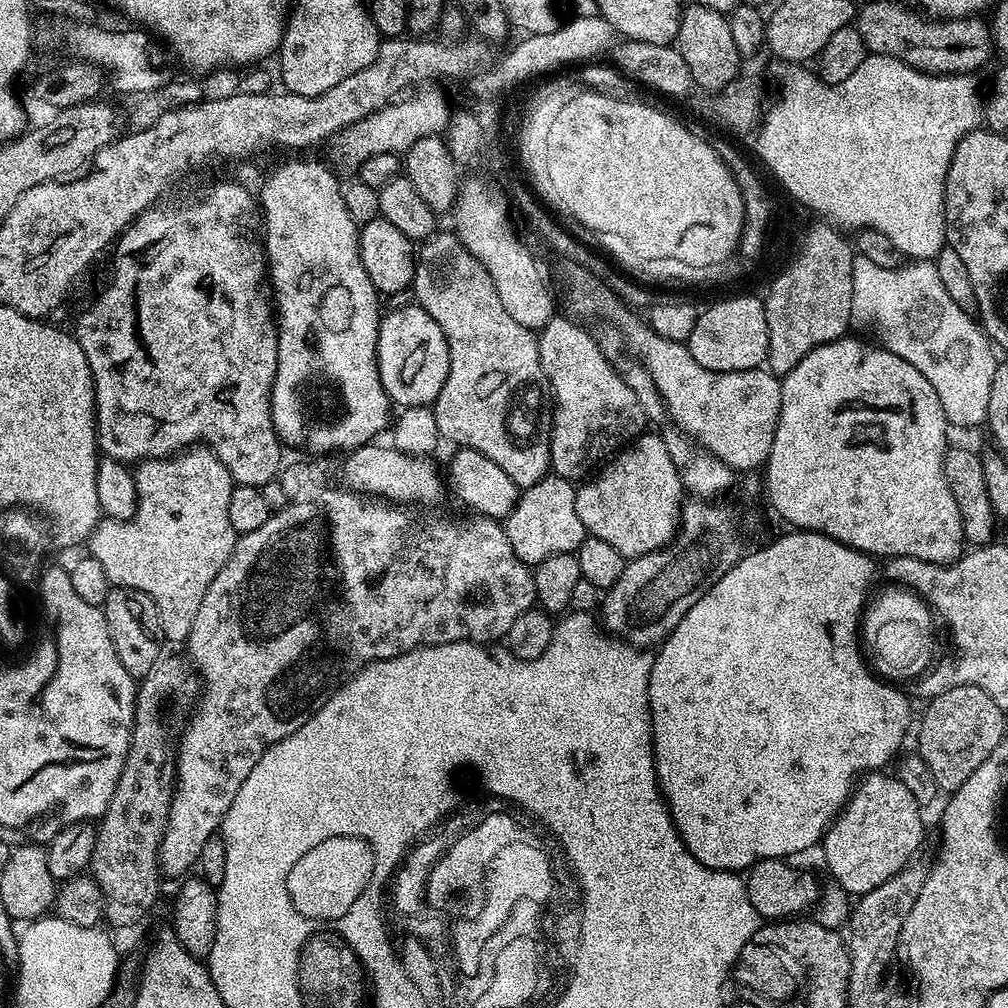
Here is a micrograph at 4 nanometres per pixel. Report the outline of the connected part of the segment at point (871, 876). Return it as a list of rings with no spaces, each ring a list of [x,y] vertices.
[[[867,773],[855,785],[848,803],[822,841],[828,872],[836,879],[833,881],[856,898],[875,892],[882,882],[899,876],[913,863],[912,855],[924,840],[924,820],[915,794],[898,777],[886,773]]]

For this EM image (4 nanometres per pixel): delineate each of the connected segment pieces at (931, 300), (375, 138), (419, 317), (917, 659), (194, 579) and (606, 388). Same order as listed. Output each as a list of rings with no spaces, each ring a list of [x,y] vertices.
[[[855,255],[851,268],[851,316],[855,325],[873,324],[880,335],[879,343],[898,354],[898,358],[910,362],[910,366],[914,366],[914,370],[934,386],[934,394],[938,394],[938,402],[942,402],[942,410],[953,429],[972,428],[987,421],[990,382],[994,382],[998,363],[998,357],[992,353],[994,344],[985,336],[979,323],[964,312],[954,298],[950,298],[946,286],[942,286],[942,278],[938,278],[935,263],[918,260],[887,268],[874,266],[874,262]]]
[[[417,87],[411,94],[397,98],[392,103],[374,110],[374,114],[346,126],[334,137],[337,154],[346,163],[359,166],[374,154],[403,154],[410,146],[414,146],[414,142],[418,142],[418,138],[441,135],[450,123],[450,111],[448,112],[448,104],[444,101],[443,94],[436,88],[439,87]]]
[[[415,302],[385,311],[378,330],[376,365],[380,371],[382,386],[393,405],[398,404],[401,409],[435,405],[450,370],[444,331]]]
[[[890,586],[873,605],[869,605],[860,626],[864,654],[871,669],[892,682],[919,677],[931,665],[934,648],[932,620],[931,609],[920,596],[905,587]]]
[[[192,446],[179,454],[139,461],[135,465],[134,475],[136,477],[136,489],[138,490],[136,512],[128,520],[101,519],[95,530],[92,531],[91,536],[88,537],[86,548],[90,555],[102,565],[102,570],[106,570],[109,585],[118,588],[133,588],[150,597],[154,606],[158,606],[158,622],[162,622],[162,634],[165,641],[171,642],[173,640],[174,643],[183,645],[194,626],[194,618],[198,618],[198,606],[202,606],[202,598],[206,598],[206,590],[210,590],[210,582],[214,582],[218,570],[222,570],[222,566],[226,566],[238,539],[234,526],[230,526],[230,494],[234,487],[234,481],[230,470],[226,470],[226,466],[222,466],[222,462],[207,446]]]
[[[561,314],[554,315],[539,329],[538,339],[542,370],[548,379],[553,403],[550,468],[563,480],[576,482],[641,435],[646,417],[638,394],[626,386],[610,356],[608,360],[599,342],[582,325],[575,324],[580,322],[572,320]]]

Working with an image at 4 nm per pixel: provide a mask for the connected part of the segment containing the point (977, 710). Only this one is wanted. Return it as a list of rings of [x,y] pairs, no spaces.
[[[958,685],[953,689],[946,689],[942,694],[929,699],[923,706],[924,717],[921,720],[919,717],[920,733],[916,736],[917,742],[920,743],[920,756],[938,787],[955,790],[962,786],[962,782],[966,782],[966,778],[970,778],[970,774],[974,774],[974,770],[978,770],[978,766],[982,766],[982,762],[986,762],[986,758],[990,758],[992,751],[1005,739],[1006,712],[978,685]]]

